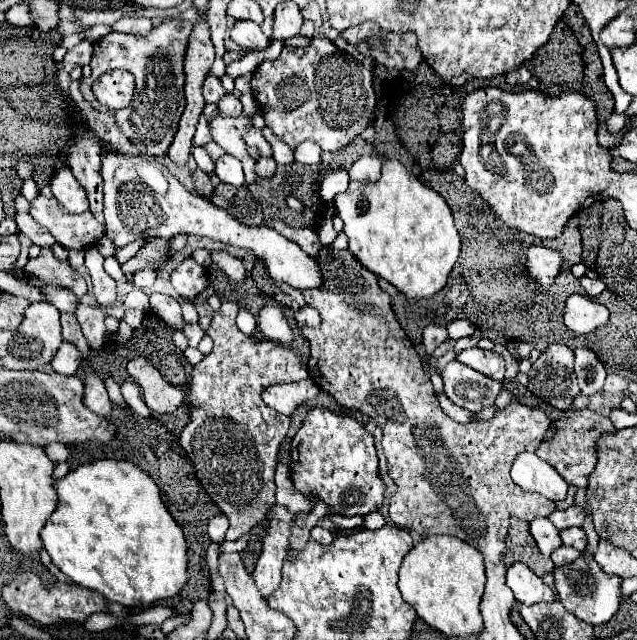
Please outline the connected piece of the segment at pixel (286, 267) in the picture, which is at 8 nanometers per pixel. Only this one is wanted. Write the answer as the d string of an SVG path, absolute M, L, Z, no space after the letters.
M109 149L107 153L103 153L101 159L101 175L105 181L105 233L117 247L155 235L161 235L165 239L173 237L175 233L205 235L253 251L259 259L263 259L263 265L267 267L273 279L279 279L295 289L323 285L317 261L303 253L297 243L285 239L271 227L239 223L235 217L231 217L221 207L213 205L209 199L203 199L187 191L167 171L167 167L155 161L147 161L141 157L131 159L115 149Z

